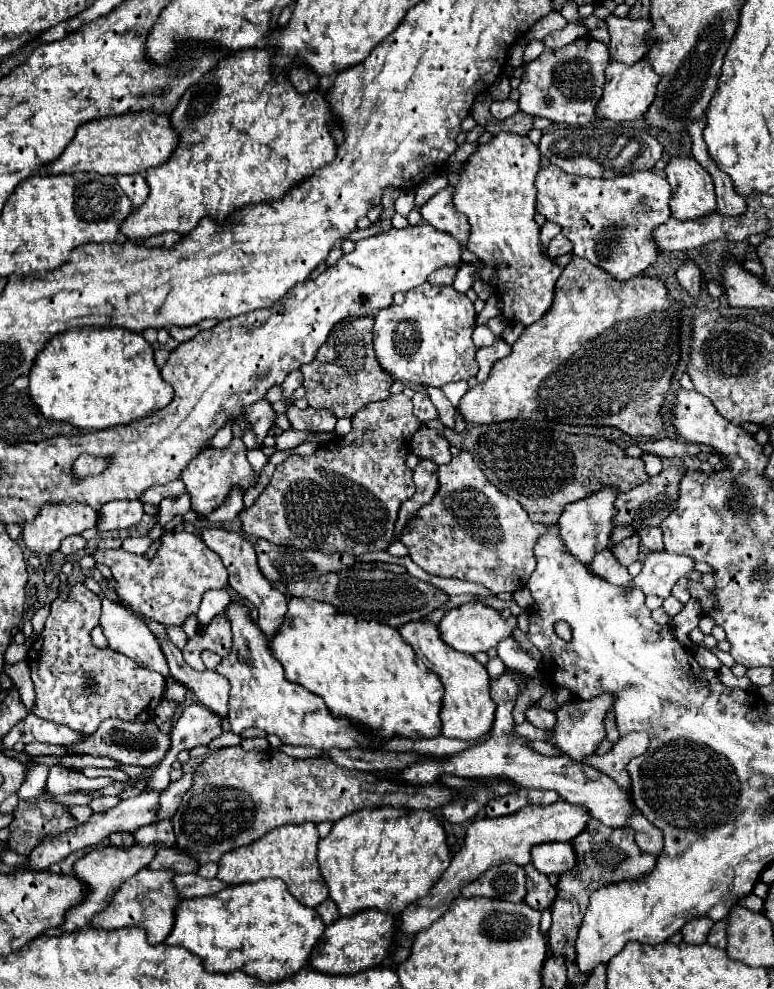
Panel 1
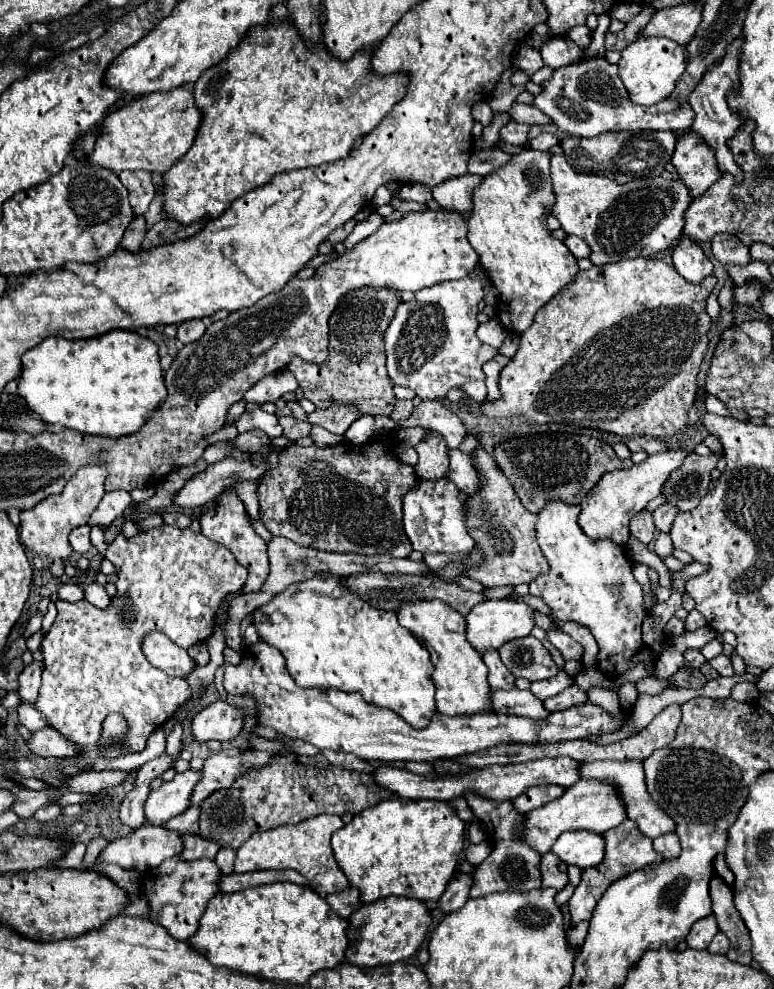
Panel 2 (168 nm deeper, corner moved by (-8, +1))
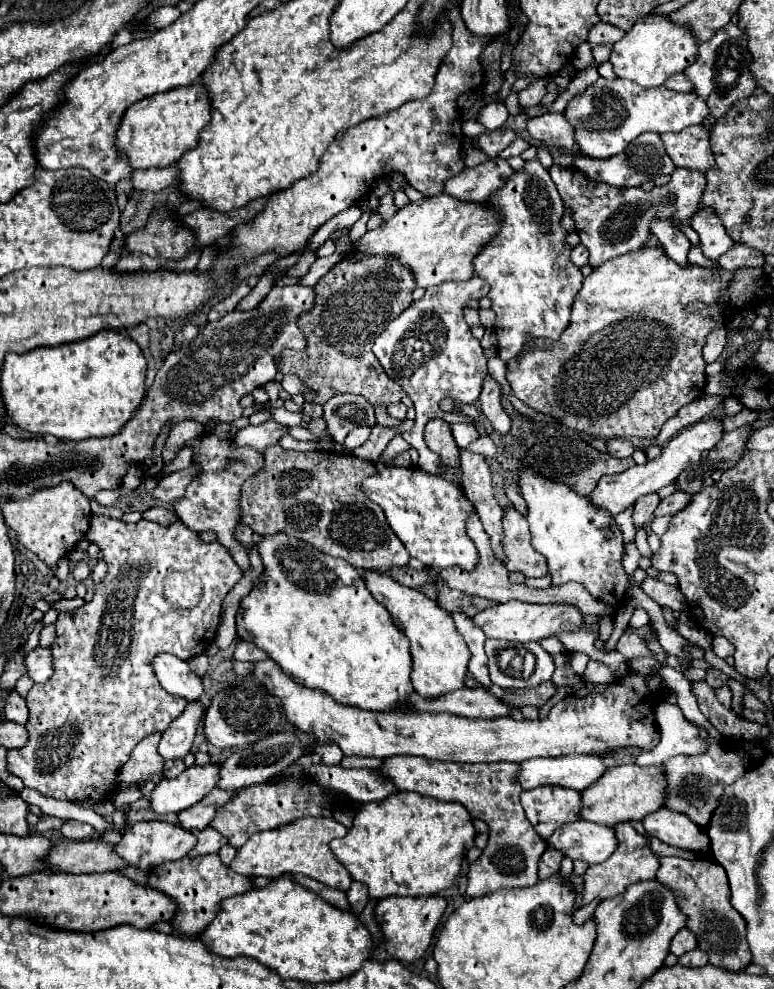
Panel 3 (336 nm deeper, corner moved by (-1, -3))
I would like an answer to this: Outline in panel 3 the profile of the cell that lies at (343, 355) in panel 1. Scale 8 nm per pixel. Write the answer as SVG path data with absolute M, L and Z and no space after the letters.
M344 254L342 260L318 280L314 286L314 308L298 318L298 328L304 332L308 346L302 352L282 352L282 372L300 376L308 386L308 392L304 392L306 402L326 404L336 394L350 392L364 396L370 404L388 406L406 396L376 360L372 344L388 322L412 304L414 288L416 280L412 270L386 254L370 254L358 260Z

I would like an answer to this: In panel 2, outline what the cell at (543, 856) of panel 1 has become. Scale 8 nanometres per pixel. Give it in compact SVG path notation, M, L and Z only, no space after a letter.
M565 832L553 844L553 854L567 866L589 868L603 860L603 838L591 832Z

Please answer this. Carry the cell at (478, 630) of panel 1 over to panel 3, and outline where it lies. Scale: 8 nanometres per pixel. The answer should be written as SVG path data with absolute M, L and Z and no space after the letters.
M506 602L486 608L484 612L478 612L474 616L476 626L480 626L486 632L486 638L500 638L510 642L538 642L550 636L556 636L558 632L576 632L580 630L584 618L582 612L570 604L528 604L528 602Z

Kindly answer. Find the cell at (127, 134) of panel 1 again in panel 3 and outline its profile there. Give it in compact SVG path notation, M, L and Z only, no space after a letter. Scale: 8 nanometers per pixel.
M202 82L172 88L132 104L118 130L118 150L128 156L132 168L166 168L198 144L202 128L210 122L210 96Z

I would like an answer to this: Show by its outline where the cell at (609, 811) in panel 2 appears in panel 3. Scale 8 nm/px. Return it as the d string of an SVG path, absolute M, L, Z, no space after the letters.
M622 764L608 768L600 782L592 784L582 792L582 818L590 822L600 822L604 826L616 826L618 822L644 820L644 816L666 806L666 774L662 766L642 768L638 764Z

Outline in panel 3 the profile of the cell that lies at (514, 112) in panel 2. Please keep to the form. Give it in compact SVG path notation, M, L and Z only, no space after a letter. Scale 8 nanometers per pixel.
M548 112L532 118L528 122L528 132L534 140L538 140L544 146L564 150L572 150L576 146L574 128L564 118L564 112Z

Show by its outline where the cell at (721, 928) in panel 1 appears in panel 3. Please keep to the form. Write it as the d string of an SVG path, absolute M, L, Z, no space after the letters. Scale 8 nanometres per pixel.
M700 948L692 950L692 952L686 952L684 956L678 958L678 964L682 966L688 966L688 968L700 968L708 962L708 956L704 956L704 952L700 952Z

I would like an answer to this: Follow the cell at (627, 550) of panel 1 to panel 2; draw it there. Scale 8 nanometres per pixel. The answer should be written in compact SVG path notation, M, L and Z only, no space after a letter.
M639 512L631 518L631 536L635 536L641 544L649 546L655 536L655 526L651 520L651 512Z

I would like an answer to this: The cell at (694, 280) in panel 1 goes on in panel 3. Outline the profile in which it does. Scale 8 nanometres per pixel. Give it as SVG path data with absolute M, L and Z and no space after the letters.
M652 220L650 230L660 240L662 248L666 250L666 254L676 264L680 264L680 266L688 264L686 256L688 256L688 250L690 250L690 240L676 226L672 226L668 220Z

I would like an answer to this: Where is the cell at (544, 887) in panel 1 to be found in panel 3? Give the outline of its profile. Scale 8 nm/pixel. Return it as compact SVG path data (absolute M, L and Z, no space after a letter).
M548 846L546 852L540 856L540 862L538 862L538 876L544 880L544 878L556 874L556 872L560 870L560 862L562 862L562 858L564 858L562 852L558 852L556 848Z

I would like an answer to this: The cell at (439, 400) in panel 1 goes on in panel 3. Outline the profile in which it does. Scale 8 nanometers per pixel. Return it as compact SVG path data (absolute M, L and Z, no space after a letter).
M508 506L508 510L504 512L504 550L508 556L506 568L510 572L518 570L526 576L538 578L548 574L548 566L546 558L532 548L530 538L532 536L526 518L518 514L512 506Z

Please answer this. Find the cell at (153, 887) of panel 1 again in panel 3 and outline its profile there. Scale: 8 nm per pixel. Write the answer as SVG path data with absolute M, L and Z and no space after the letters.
M208 854L208 856L196 856L196 858L184 856L182 860L164 862L150 872L148 884L176 900L178 912L172 920L172 926L182 934L194 936L194 934L200 934L214 920L214 916L220 910L220 902L224 898L252 890L254 878L236 874L230 866L224 866L220 862L218 854Z

